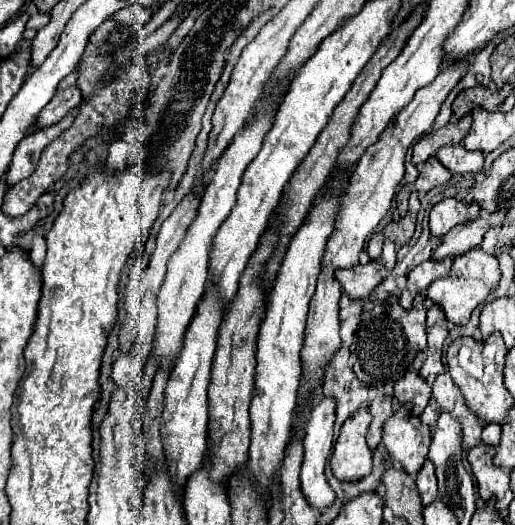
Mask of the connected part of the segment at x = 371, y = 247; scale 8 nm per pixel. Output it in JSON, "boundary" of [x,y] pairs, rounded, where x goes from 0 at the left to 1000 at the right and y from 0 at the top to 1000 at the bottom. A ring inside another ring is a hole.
{"boundary":[[[728,442],[728,446],[717,453],[717,461],[713,461],[713,484],[717,484],[720,491],[736,491],[736,480],[740,480],[740,472],[744,472],[744,461],[748,461],[744,442]]]}

